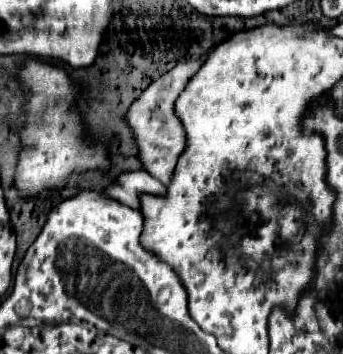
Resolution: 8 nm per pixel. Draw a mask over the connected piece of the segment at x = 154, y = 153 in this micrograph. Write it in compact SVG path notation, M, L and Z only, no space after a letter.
M203 55L201 59L197 59L197 61L177 63L171 71L163 73L159 79L155 79L155 81L145 89L145 91L141 93L141 97L139 97L139 99L129 107L129 113L127 113L129 125L133 127L133 131L135 131L135 135L137 135L139 157L141 157L141 161L143 161L145 169L147 169L155 179L159 179L165 187L167 187L167 185L169 185L169 181L171 181L171 173L173 173L173 169L175 169L175 161L177 161L179 153L183 153L183 149L185 149L185 129L183 129L181 121L175 117L173 105L175 105L175 101L177 101L179 93L187 87L187 81L189 81L189 79L199 71L199 67L203 65L203 59L205 59L205 55Z

